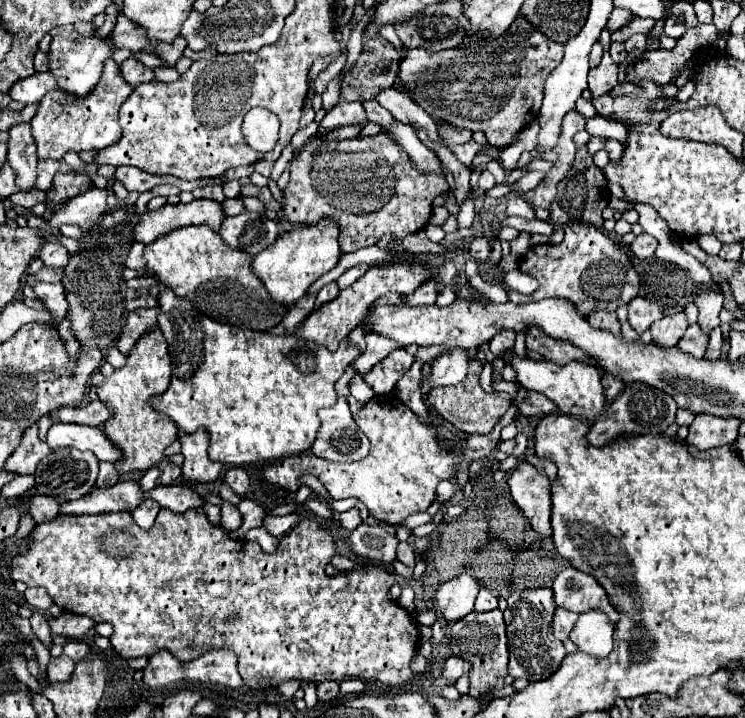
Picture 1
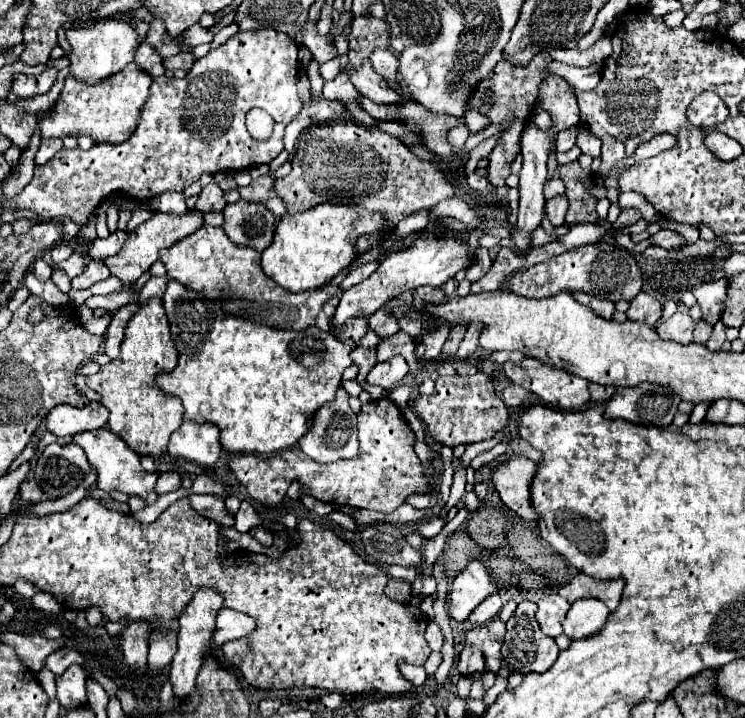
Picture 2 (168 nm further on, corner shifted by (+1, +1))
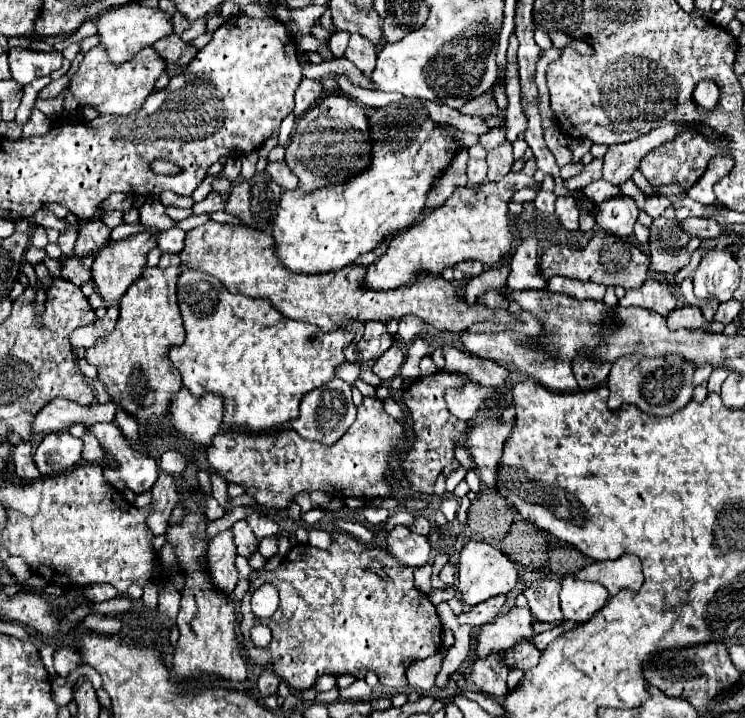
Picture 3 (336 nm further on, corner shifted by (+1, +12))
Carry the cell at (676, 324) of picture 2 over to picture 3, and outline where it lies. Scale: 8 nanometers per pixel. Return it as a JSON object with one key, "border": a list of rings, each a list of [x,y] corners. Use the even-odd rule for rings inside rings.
{"border":[[[682,306],[682,308],[674,308],[668,316],[666,316],[668,328],[678,330],[678,328],[700,328],[706,332],[722,332],[724,324],[720,322],[706,322],[700,308],[696,306]]]}

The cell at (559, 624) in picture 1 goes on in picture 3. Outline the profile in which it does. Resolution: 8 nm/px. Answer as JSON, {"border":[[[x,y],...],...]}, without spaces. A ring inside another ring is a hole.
{"border":[[[544,578],[538,580],[536,584],[532,584],[530,588],[524,590],[524,596],[528,598],[528,608],[546,622],[558,622],[562,620],[562,612],[560,612],[560,580],[552,580],[552,578]]]}

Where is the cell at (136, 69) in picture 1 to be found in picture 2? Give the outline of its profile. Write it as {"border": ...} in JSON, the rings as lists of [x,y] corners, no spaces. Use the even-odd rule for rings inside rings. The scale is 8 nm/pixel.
{"border":[[[142,43],[142,45],[140,45],[134,61],[136,61],[144,71],[148,71],[152,77],[160,77],[160,75],[164,75],[164,71],[166,71],[164,59],[162,59],[162,57],[158,55],[158,51],[156,51],[152,45],[148,45],[148,43]]]}

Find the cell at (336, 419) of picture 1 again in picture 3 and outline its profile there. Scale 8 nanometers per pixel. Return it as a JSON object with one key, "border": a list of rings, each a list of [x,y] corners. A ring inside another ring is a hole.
{"border":[[[334,378],[324,384],[324,388],[316,388],[316,392],[308,392],[308,396],[304,396],[304,404],[300,404],[300,416],[292,420],[292,428],[306,440],[316,440],[324,446],[332,446],[344,436],[344,432],[352,426],[354,420],[356,406],[350,396],[350,384]]]}

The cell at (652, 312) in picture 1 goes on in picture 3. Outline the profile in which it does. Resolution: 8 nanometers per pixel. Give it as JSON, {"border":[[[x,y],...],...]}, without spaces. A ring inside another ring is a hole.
{"border":[[[646,280],[638,290],[626,290],[626,296],[620,300],[620,306],[640,306],[666,316],[672,308],[678,306],[678,302],[666,286],[654,280]]]}

